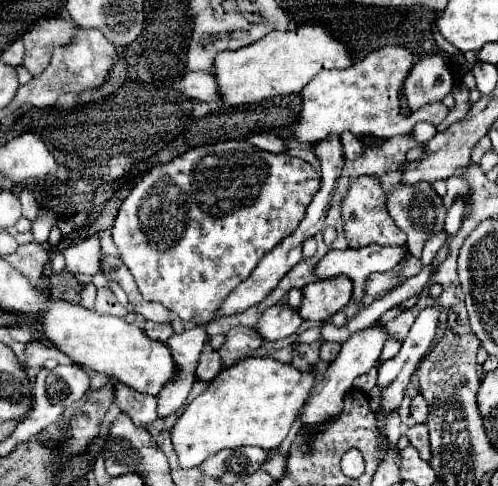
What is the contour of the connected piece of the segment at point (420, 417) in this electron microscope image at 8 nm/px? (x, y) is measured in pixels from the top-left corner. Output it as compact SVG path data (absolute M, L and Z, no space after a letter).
M416 395L410 403L410 415L414 417L416 423L426 423L426 417L428 417L428 403L424 401L422 395Z

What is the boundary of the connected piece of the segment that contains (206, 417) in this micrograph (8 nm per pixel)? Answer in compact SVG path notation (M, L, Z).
M246 357L238 365L222 371L208 389L198 395L180 415L178 423L172 429L172 443L178 453L180 467L198 467L204 463L210 455L222 451L222 449L236 449L244 445L256 445L266 451L278 447L284 437L288 435L294 419L300 413L300 407L306 403L308 393L314 385L314 369L308 373L302 373L292 363L280 363L272 357Z

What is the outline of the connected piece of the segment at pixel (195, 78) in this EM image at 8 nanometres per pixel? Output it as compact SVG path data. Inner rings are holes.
M194 71L184 75L184 93L192 99L200 99L208 105L222 107L220 89L216 85L216 77L206 71Z

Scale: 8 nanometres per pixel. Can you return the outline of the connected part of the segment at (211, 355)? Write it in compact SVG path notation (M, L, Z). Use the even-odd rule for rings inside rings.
M206 341L204 351L202 351L202 357L200 357L200 363L198 363L198 369L196 369L198 379L200 381L212 381L220 373L220 369L222 369L222 365L220 365L218 351L214 351L210 347L210 343Z

